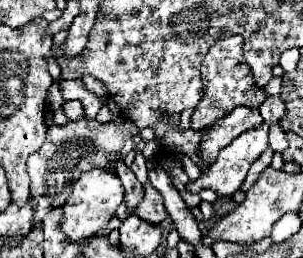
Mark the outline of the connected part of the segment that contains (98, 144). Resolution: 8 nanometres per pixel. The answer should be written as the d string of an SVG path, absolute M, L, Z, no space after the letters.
M95 119L69 121L65 125L51 125L47 139L39 151L29 155L27 173L31 179L31 199L33 199L33 223L39 223L51 209L63 207L65 199L71 195L71 187L77 177L95 167L115 173L115 161L123 161L123 127L117 123L99 123Z

